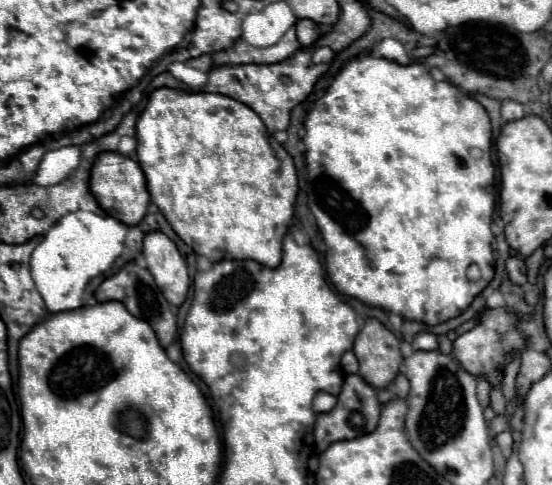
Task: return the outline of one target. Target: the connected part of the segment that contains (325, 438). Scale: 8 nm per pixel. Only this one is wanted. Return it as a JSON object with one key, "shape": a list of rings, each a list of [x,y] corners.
{"shape":[[[348,374],[344,378],[342,392],[338,394],[338,404],[330,412],[318,414],[318,420],[316,420],[316,426],[314,426],[316,450],[322,452],[332,442],[350,440],[350,438],[356,438],[356,436],[362,436],[362,434],[370,434],[376,428],[376,424],[378,424],[380,410],[382,410],[380,406],[382,404],[378,402],[376,390],[370,384],[366,384],[358,374]]]}

